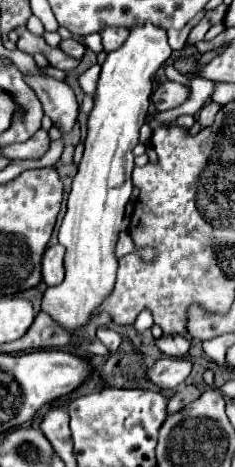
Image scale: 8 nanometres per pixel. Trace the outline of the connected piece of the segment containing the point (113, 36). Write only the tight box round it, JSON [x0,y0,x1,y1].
[101,27,129,51]

